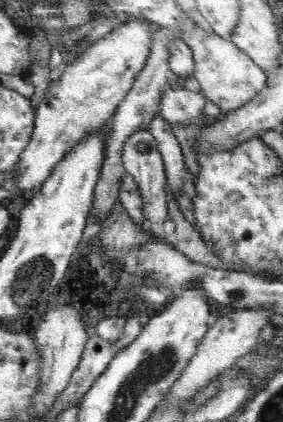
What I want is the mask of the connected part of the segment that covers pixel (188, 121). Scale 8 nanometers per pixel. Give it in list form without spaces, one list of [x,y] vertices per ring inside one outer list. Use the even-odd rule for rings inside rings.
[[[166,87],[162,101],[160,114],[173,126],[182,130],[206,130],[224,120],[227,116],[221,112],[218,116],[210,116],[205,107],[206,97],[199,92],[186,89],[174,90]]]

